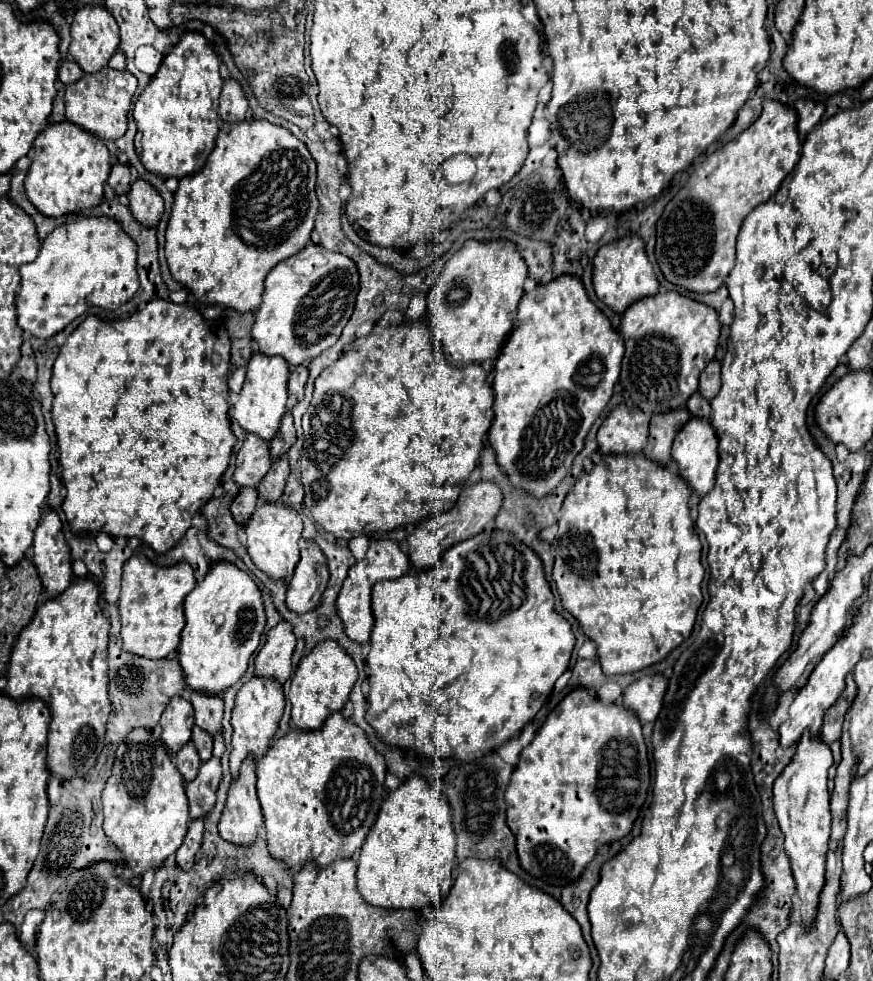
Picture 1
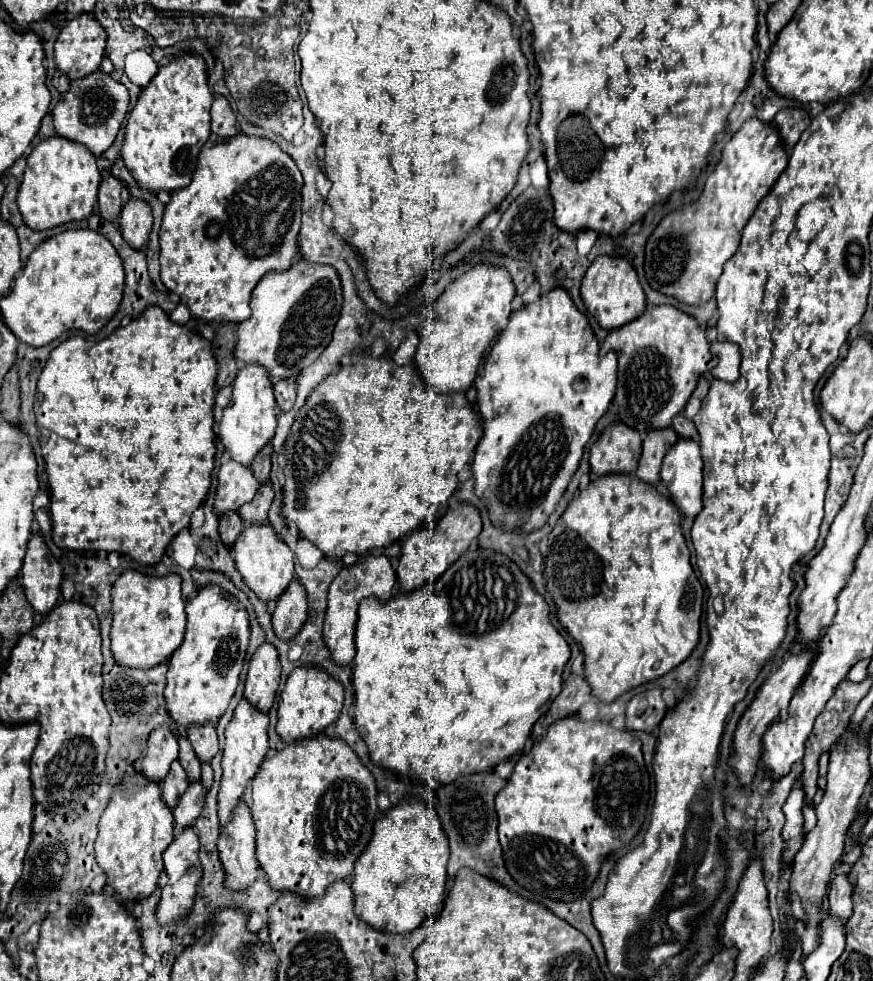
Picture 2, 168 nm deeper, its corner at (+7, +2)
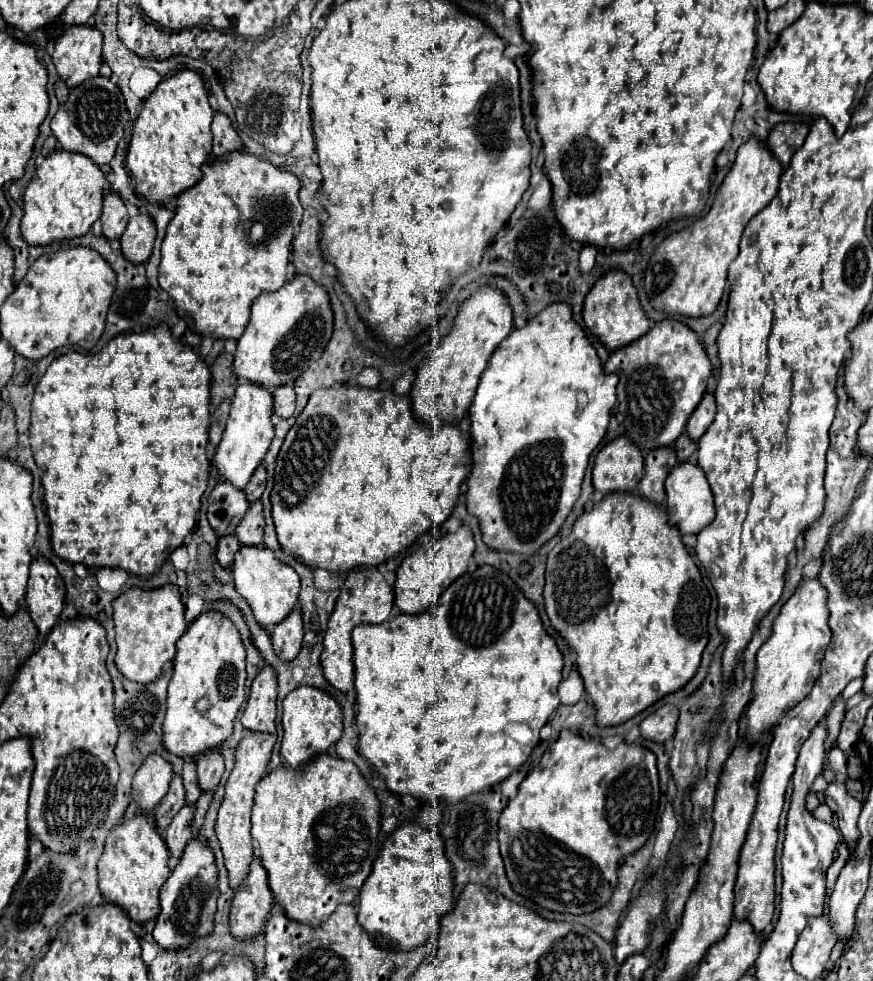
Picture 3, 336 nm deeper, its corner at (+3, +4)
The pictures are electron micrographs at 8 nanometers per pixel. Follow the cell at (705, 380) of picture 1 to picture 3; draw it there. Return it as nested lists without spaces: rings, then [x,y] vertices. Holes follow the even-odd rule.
[[[705,393],[701,403],[689,417],[687,435],[697,441],[703,435],[703,431],[709,427],[709,423],[713,421],[713,417],[715,417],[715,397],[711,393]]]

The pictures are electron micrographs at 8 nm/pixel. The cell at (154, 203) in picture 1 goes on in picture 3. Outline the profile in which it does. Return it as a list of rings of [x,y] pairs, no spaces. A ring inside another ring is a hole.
[[[139,213],[129,219],[125,233],[121,235],[121,251],[131,263],[145,263],[151,255],[155,241],[155,223],[147,213]]]

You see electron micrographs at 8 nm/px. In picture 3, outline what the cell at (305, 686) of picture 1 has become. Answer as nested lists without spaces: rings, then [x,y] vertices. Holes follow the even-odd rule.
[[[297,687],[283,699],[283,731],[281,755],[285,763],[297,767],[339,741],[343,735],[343,707],[331,695],[327,695],[327,691],[315,691],[315,687]]]

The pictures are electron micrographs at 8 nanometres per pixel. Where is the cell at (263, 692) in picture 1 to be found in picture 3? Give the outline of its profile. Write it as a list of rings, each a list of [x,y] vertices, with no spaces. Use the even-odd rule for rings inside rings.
[[[245,731],[245,737],[239,741],[235,749],[235,767],[225,783],[225,797],[219,807],[217,825],[215,825],[217,839],[225,857],[225,867],[229,871],[231,887],[237,887],[243,883],[249,871],[249,863],[253,859],[253,841],[251,841],[249,829],[251,829],[251,807],[253,807],[253,797],[255,797],[255,785],[265,775],[275,741],[277,741],[277,735]]]

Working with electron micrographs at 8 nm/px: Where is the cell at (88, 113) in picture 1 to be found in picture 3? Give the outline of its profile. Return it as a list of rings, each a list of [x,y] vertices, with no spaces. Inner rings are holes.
[[[97,75],[85,81],[81,87],[77,85],[71,89],[69,99],[63,105],[59,105],[51,121],[51,129],[57,141],[61,143],[61,149],[89,155],[97,165],[103,165],[113,159],[113,153],[123,137],[123,129],[127,121],[129,115],[127,115],[123,93],[115,83],[111,83],[111,79]]]

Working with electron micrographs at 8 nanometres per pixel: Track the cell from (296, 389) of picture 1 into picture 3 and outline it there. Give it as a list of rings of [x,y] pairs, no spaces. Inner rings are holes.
[[[293,385],[277,387],[273,391],[273,399],[275,399],[275,415],[279,415],[283,419],[293,415],[293,411],[295,411],[295,389],[293,389]]]

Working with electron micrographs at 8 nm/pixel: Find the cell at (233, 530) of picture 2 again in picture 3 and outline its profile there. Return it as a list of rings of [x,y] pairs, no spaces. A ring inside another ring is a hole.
[[[223,535],[219,539],[219,547],[217,547],[217,559],[223,567],[231,567],[235,553],[239,551],[239,541],[235,539],[235,535]]]

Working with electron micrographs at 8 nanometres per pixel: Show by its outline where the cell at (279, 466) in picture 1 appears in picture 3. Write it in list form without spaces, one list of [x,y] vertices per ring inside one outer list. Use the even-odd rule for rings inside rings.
[[[255,501],[245,517],[241,519],[239,527],[235,529],[239,543],[243,545],[261,545],[263,543],[263,529],[265,529],[265,519],[263,519],[263,503]]]

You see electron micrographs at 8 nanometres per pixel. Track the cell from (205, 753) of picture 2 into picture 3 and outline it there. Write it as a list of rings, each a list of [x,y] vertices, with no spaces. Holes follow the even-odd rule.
[[[207,751],[207,755],[199,755],[199,759],[195,759],[197,763],[197,779],[199,779],[199,787],[203,791],[215,791],[221,775],[223,775],[223,757],[221,753],[215,751]]]

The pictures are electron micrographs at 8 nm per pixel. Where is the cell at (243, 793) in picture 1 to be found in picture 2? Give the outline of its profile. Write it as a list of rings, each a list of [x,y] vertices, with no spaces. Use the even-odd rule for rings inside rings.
[[[247,803],[235,809],[235,821],[221,829],[217,843],[219,861],[223,861],[225,887],[243,891],[259,877],[259,863],[255,857],[255,827]]]

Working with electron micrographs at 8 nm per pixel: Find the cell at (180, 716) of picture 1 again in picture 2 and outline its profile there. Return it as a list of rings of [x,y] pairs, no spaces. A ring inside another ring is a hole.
[[[167,727],[155,729],[149,737],[149,747],[143,757],[143,775],[149,781],[161,783],[167,777],[171,763],[177,759],[177,751],[179,751],[177,737],[169,729]]]

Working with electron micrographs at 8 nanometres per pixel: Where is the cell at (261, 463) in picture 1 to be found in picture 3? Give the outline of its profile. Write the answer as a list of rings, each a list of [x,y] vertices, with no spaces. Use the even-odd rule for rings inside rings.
[[[219,481],[217,487],[211,491],[209,495],[209,511],[207,511],[207,517],[209,517],[209,523],[211,527],[217,531],[217,535],[229,535],[235,531],[237,523],[241,521],[241,517],[245,515],[245,511],[249,509],[249,503],[247,503],[247,497],[243,495],[245,489],[239,489],[235,485],[229,485],[227,481]]]

